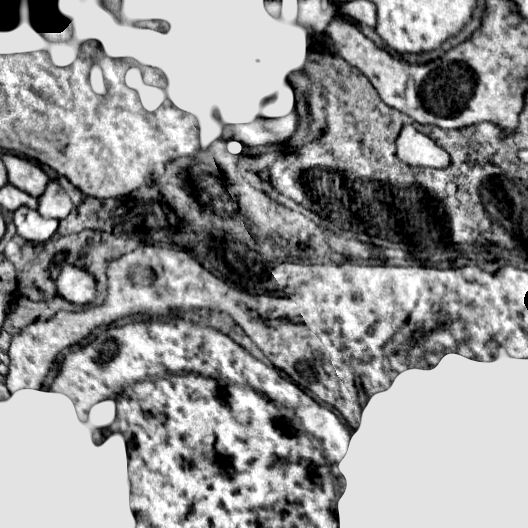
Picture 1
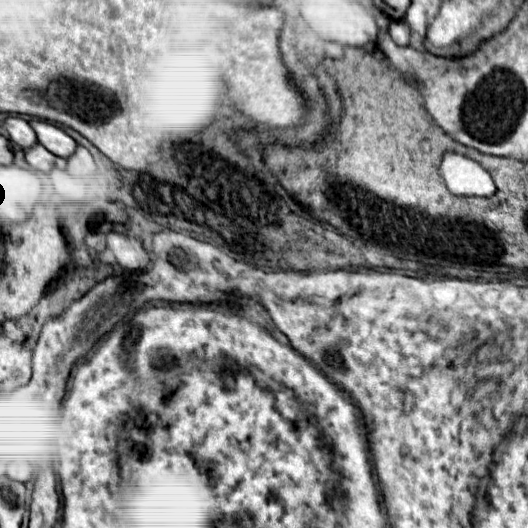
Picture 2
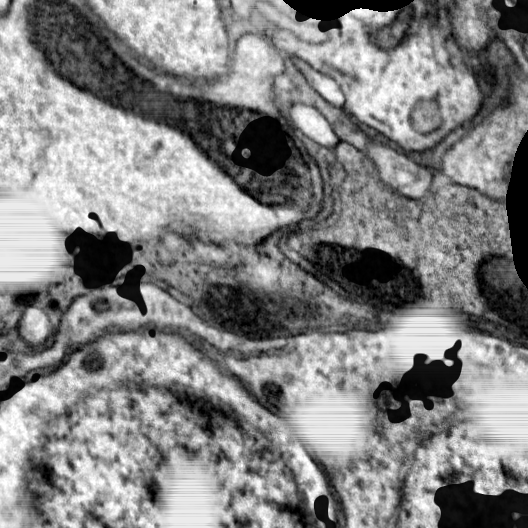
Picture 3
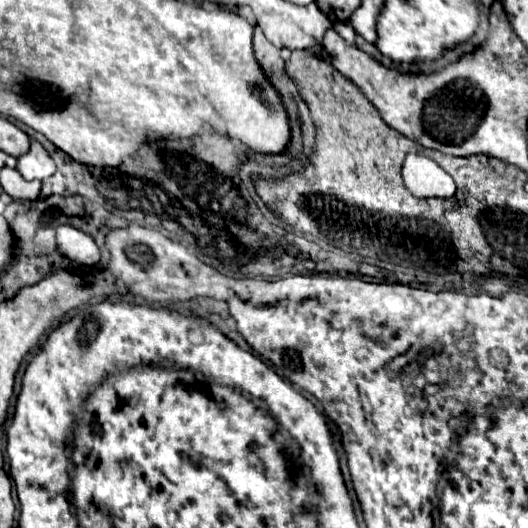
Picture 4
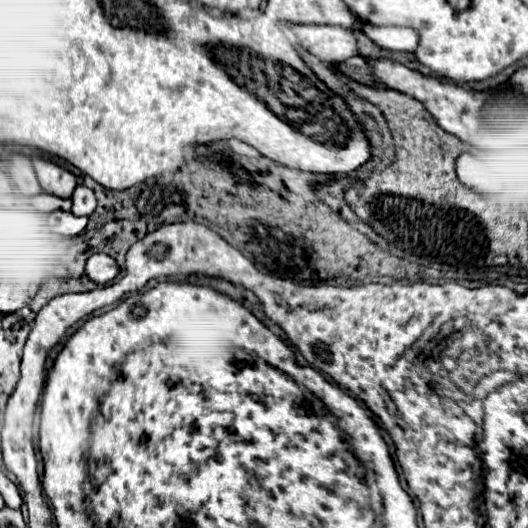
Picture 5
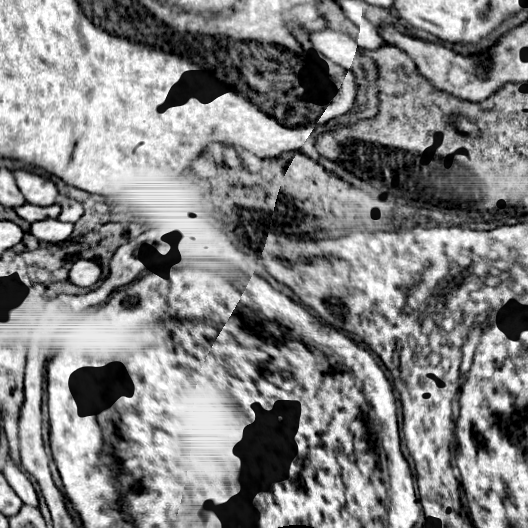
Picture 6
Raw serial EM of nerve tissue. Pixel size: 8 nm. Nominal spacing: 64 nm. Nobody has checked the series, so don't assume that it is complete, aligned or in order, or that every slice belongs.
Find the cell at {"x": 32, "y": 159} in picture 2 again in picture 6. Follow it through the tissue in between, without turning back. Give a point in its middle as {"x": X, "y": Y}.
{"x": 32, "y": 214}

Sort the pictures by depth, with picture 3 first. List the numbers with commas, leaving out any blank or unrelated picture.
3, 6, 5, 1, 4, 2

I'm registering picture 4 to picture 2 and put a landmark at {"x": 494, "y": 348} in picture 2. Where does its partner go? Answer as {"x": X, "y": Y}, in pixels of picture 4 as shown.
{"x": 442, "y": 358}

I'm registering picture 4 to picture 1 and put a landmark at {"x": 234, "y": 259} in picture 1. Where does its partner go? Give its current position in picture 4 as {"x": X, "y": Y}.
{"x": 228, "y": 252}

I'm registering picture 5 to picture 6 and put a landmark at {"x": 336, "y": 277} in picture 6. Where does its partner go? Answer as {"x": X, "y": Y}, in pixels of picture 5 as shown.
{"x": 329, "y": 321}

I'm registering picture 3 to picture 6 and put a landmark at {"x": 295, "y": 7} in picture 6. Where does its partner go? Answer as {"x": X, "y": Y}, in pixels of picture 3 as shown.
{"x": 274, "y": 77}

